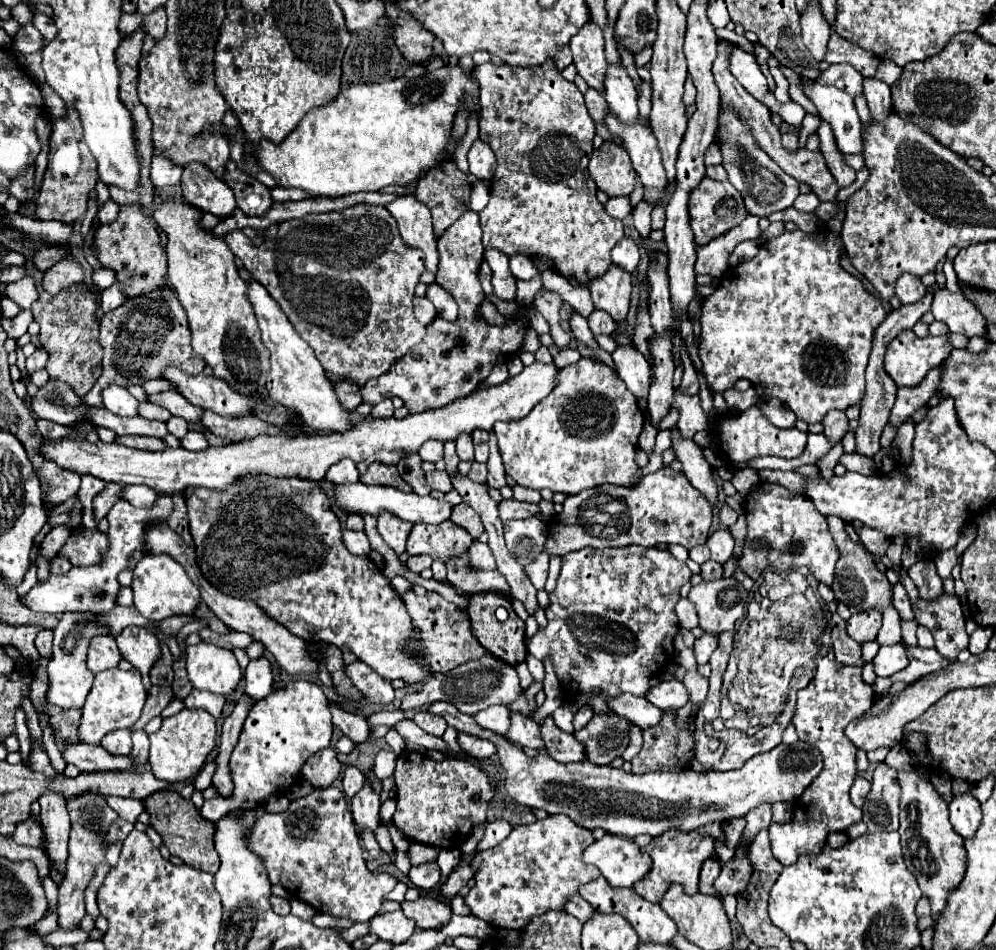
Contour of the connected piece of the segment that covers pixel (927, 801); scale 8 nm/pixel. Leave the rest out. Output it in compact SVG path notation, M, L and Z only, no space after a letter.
M915 769L909 773L899 773L897 781L901 785L901 849L907 869L917 877L921 891L931 901L931 915L937 921L945 909L949 893L961 883L965 875L965 847L963 839L953 831L949 823L949 809L943 797L937 793L933 783L921 777Z

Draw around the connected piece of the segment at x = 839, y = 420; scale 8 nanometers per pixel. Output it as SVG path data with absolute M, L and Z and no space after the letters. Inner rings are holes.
M831 411L823 419L823 427L825 427L823 433L829 439L829 443L831 445L837 445L837 443L841 443L841 439L849 431L849 419L845 417L843 411Z

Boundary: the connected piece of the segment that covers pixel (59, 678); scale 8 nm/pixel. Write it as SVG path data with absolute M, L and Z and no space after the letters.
M65 613L57 627L53 629L53 657L49 661L49 703L61 707L61 709L75 709L83 707L85 697L93 683L93 673L85 667L87 661L87 649L89 641L97 635L107 635L111 631L111 625L103 619L103 613Z

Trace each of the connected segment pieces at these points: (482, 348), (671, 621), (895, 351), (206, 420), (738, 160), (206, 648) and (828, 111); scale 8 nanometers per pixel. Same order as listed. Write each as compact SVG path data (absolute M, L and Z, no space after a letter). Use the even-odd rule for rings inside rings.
M475 211L463 213L447 229L447 233L439 237L437 251L439 251L437 285L441 285L455 297L459 305L459 317L453 323L443 321L439 317L433 319L427 325L427 335L421 339L421 343L409 349L409 353L405 353L405 357L401 357L401 361L397 361L393 369L389 369L389 373L371 379L365 387L359 389L363 401L377 403L379 399L401 397L409 409L409 415L421 413L425 409L441 409L441 405L449 405L449 401L473 393L479 381L483 381L491 373L499 357L509 359L511 355L517 355L523 345L523 337L529 327L527 305L521 305L517 315L507 317L507 323L503 327L489 325L479 315L479 305L485 299L485 293L477 279L477 271L483 259L479 215ZM457 339L461 339L461 345L455 343Z
M637 545L621 549L591 549L569 553L563 557L563 567L557 579L555 591L549 595L551 605L547 609L547 629L539 631L527 645L527 651L538 660L547 655L555 663L555 673L567 689L567 693L585 693L599 689L599 695L591 699L595 713L611 713L605 705L605 697L615 697L623 691L645 697L649 691L649 677L657 675L669 661L673 639L679 631L675 615L675 603L679 601L679 589L691 579L691 571L683 561L677 561L669 551L645 549Z
M905 329L887 345L883 369L897 387L913 387L929 369L937 367L951 349L947 335L927 335L925 339L919 339L911 329Z
M203 411L201 423L203 423L203 427L207 427L213 435L223 437L223 439L229 439L229 441L233 441L233 443L243 441L243 439L257 437L257 435L261 435L261 433L267 433L267 435L277 435L277 433L281 433L279 429L275 429L273 425L261 421L261 419L255 417L255 415L239 417L239 419L227 419L227 417L221 417L221 415L217 415L217 413Z
M721 107L721 113L717 117L715 143L721 149L721 165L727 171L727 179L743 195L745 207L751 215L767 217L773 211L781 211L793 205L793 201L799 195L799 181L793 181L793 177L785 175L783 169L779 169L779 165L757 145L757 141L753 141L749 125L741 121L735 109Z
M199 643L187 647L187 675L195 689L229 695L239 679L241 669L233 651L215 647L211 643Z
M799 83L805 97L817 107L823 121L827 121L833 127L837 147L845 155L861 153L861 119L855 111L853 99L847 93L841 93L841 89L825 87L819 83L805 85Z

